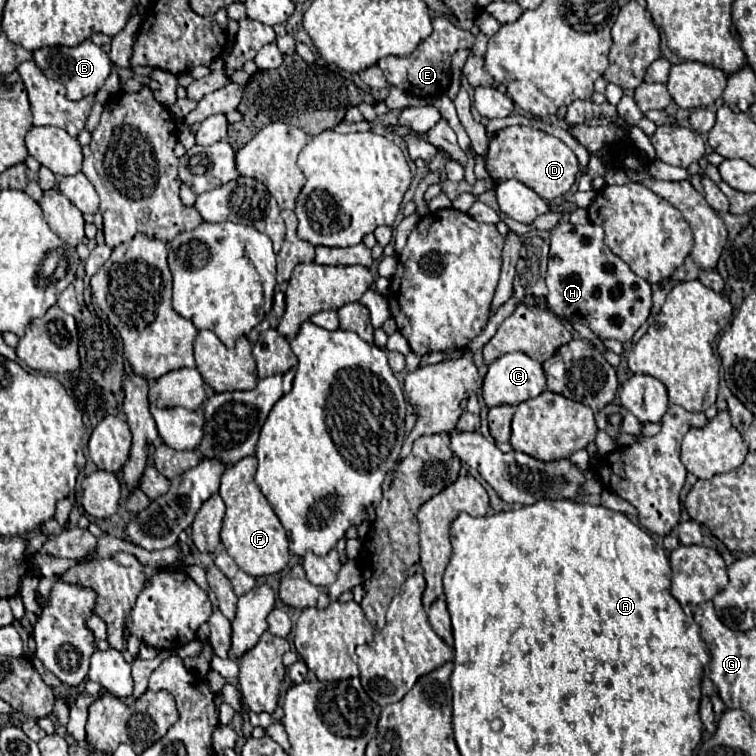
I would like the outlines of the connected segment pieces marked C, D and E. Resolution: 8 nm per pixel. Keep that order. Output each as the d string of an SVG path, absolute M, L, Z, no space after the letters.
M507 353L499 359L495 359L489 365L489 371L483 379L483 399L487 407L495 407L495 405L519 405L531 397L541 395L547 389L545 385L545 373L539 361L531 359L527 353Z
M525 125L505 127L497 131L495 137L489 141L489 153L485 155L485 165L495 183L517 179L527 187L531 187L545 201L565 197L579 175L577 155L561 139L547 135L541 129Z
M433 19L433 33L417 45L417 49L407 57L383 57L377 65L385 73L387 81L399 89L405 89L417 97L433 99L439 97L449 87L449 69L451 69L451 55L461 47L473 47L475 37L469 31L463 31L449 23L447 19Z

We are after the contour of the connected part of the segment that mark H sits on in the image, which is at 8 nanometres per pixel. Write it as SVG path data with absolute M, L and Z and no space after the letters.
M559 223L551 229L551 251L545 283L549 287L547 303L555 315L567 319L581 317L583 323L603 339L629 341L647 321L651 309L651 285L637 277L625 261L613 257L603 243L599 225Z

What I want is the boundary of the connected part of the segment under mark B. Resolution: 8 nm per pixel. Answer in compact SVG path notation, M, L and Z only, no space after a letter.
M91 39L83 41L81 45L75 45L75 47L45 47L45 49L37 49L33 53L33 61L43 69L43 73L53 79L53 81L59 81L65 85L67 89L67 99L71 101L77 101L77 99L83 99L87 95L95 95L101 85L105 83L107 75L111 73L111 61L109 61L109 55L97 47Z

